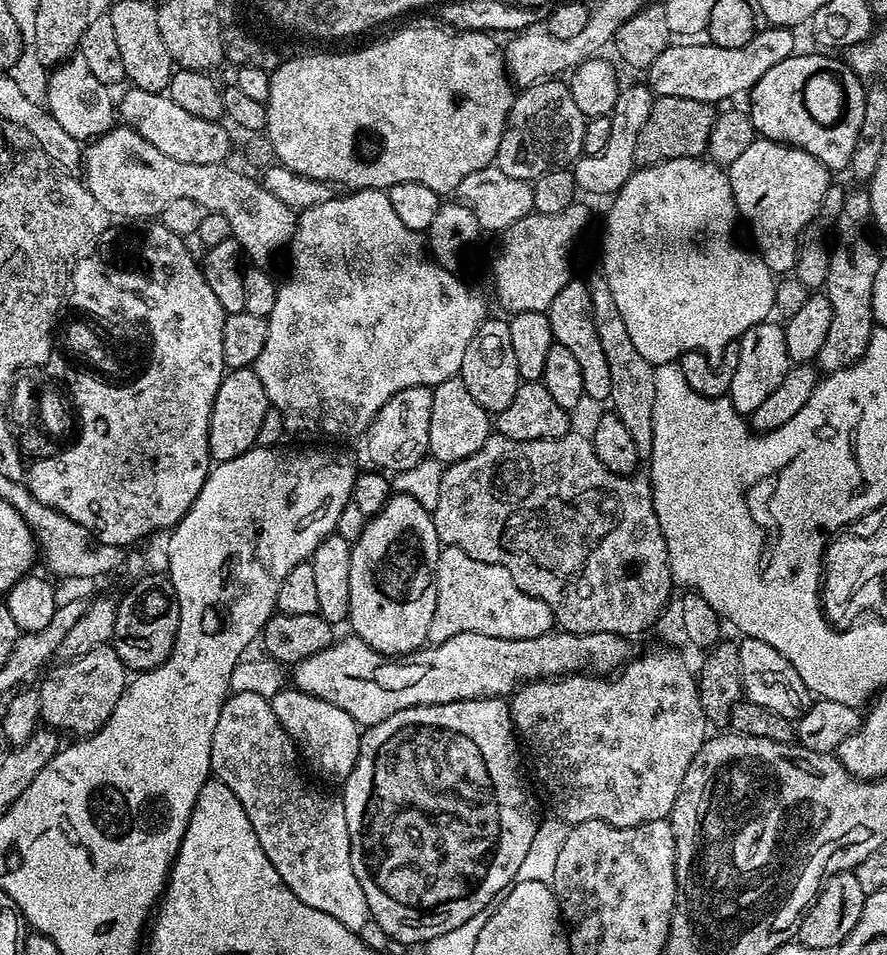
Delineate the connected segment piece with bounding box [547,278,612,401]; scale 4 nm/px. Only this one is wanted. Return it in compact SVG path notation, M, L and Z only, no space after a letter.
M573 278L562 290L558 290L558 298L548 307L548 321L552 327L552 339L557 344L566 346L574 354L578 366L582 369L582 386L584 395L589 401L607 401L612 395L612 375L610 362L606 362L606 354L602 351L602 342L598 342L598 330L594 330L594 314L590 290L583 279Z

